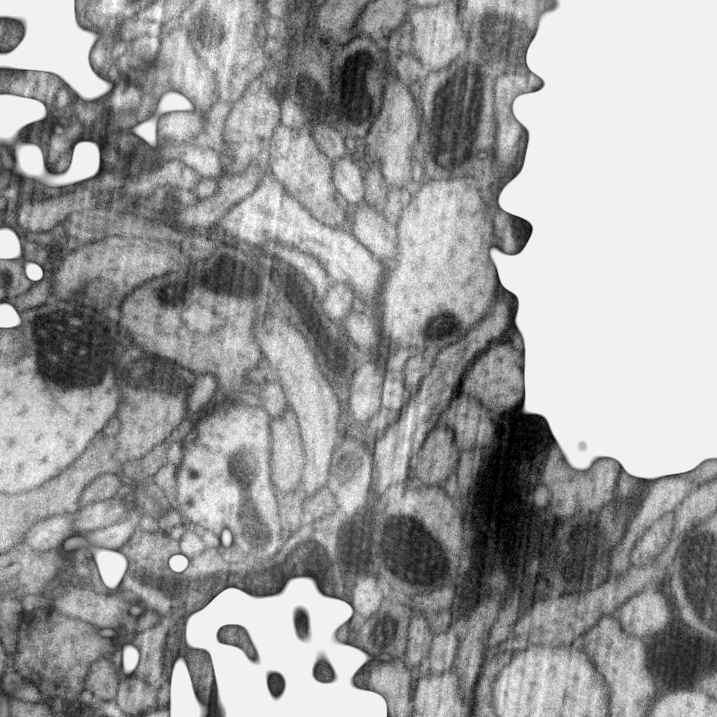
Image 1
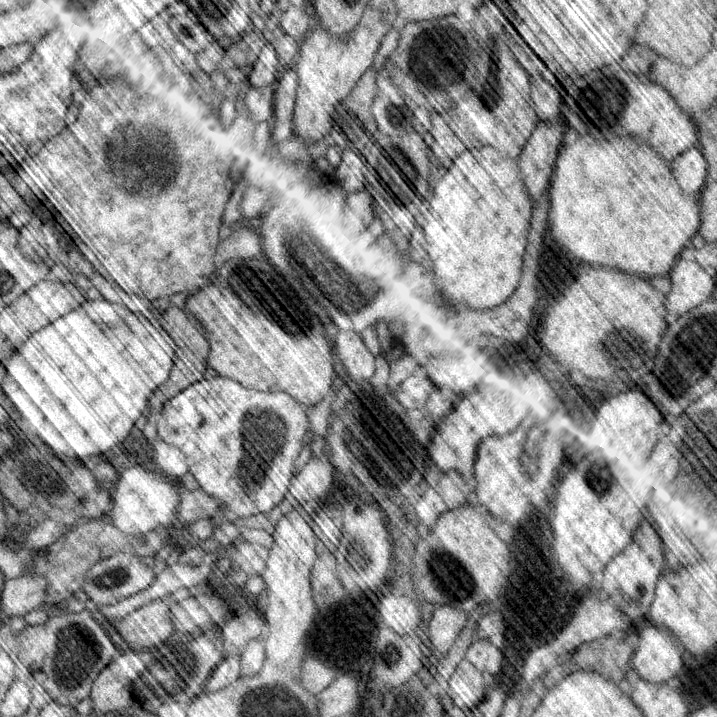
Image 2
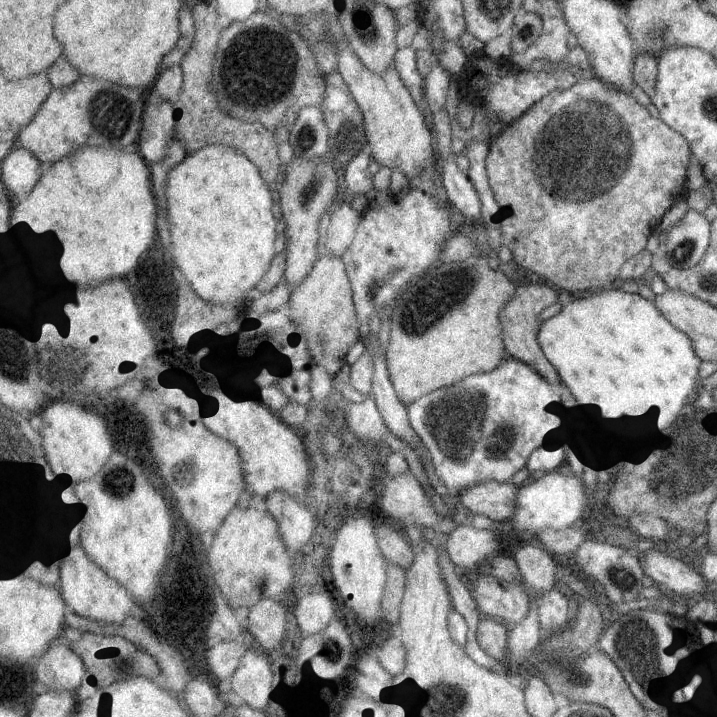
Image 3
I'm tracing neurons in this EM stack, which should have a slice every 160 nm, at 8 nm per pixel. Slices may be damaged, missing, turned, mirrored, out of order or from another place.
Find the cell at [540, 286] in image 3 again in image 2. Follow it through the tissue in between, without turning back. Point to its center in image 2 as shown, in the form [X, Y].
[192, 348]

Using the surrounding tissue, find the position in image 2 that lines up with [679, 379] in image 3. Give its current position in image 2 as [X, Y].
[43, 384]

